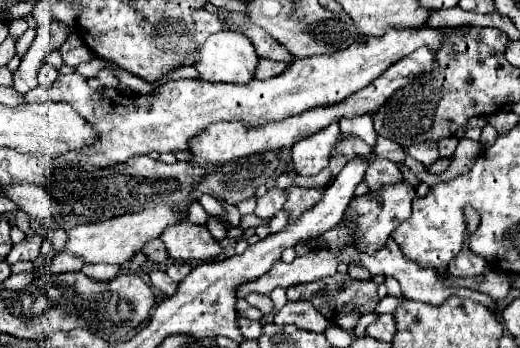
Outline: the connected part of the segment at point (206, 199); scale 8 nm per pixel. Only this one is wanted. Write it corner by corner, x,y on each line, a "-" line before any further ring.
201,196
199,200
197,200
203,208
205,208
205,212
209,214
209,216
225,216
225,210
221,208
221,204
213,198
213,196

